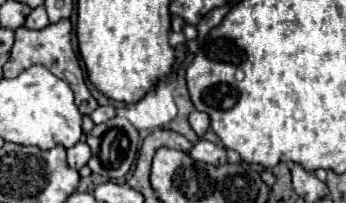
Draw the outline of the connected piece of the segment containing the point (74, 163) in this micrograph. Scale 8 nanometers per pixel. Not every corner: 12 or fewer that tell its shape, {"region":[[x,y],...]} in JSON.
{"region":[[87,143],[67,149],[67,165],[81,169],[87,165],[91,151]]}

